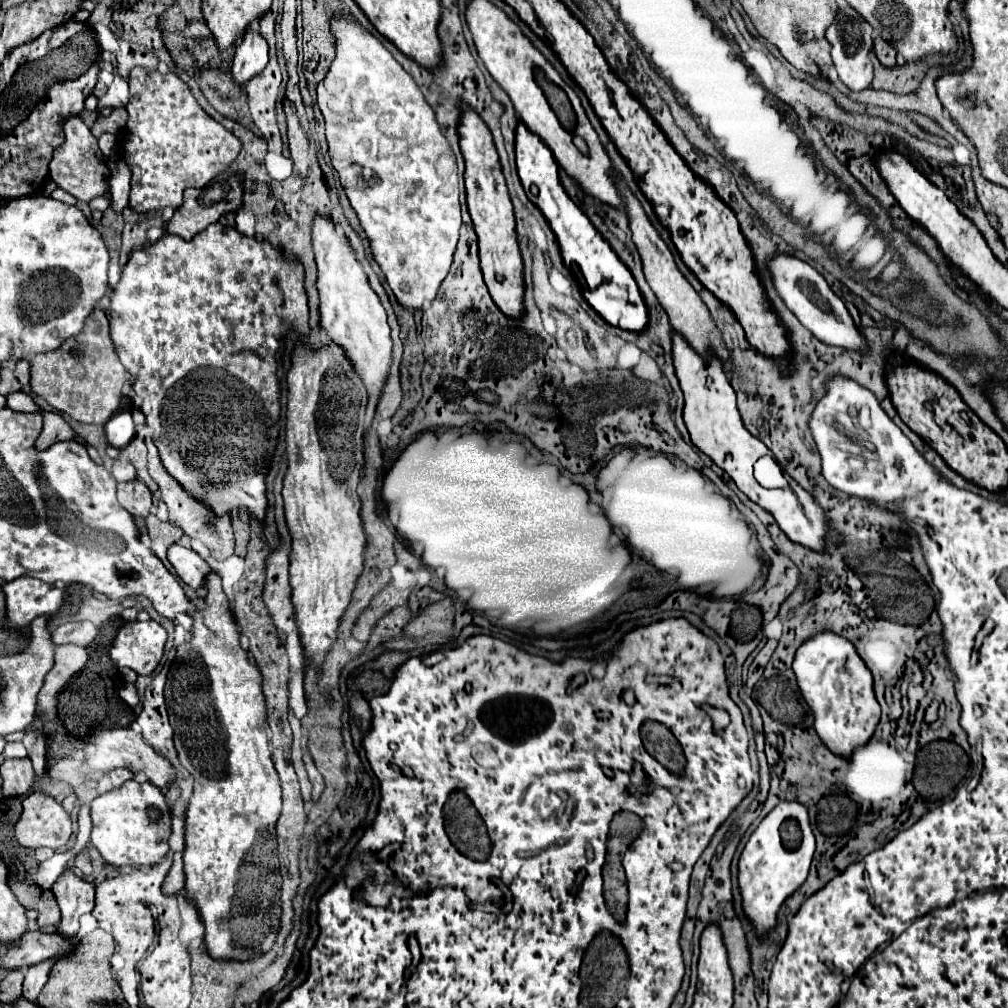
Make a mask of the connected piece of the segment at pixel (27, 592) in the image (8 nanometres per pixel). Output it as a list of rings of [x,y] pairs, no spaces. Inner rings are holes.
[[[17,578],[3,586],[7,596],[9,628],[25,628],[39,614],[55,614],[63,602],[63,591],[37,578]]]

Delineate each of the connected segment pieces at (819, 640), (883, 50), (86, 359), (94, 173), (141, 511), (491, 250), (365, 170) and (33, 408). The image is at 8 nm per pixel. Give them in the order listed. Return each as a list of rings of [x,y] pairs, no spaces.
[[[823,632],[801,644],[795,654],[793,672],[803,700],[813,712],[813,728],[817,736],[835,756],[849,760],[855,748],[869,742],[881,720],[881,706],[873,692],[873,676],[869,668],[849,640],[833,632]]]
[[[877,38],[875,44],[873,44],[873,50],[875,50],[877,60],[879,60],[885,68],[893,68],[893,66],[895,66],[895,50],[891,48],[891,44],[887,44],[885,40]]]
[[[95,308],[85,322],[85,328],[65,340],[57,350],[37,354],[31,360],[31,388],[43,396],[55,410],[83,424],[105,424],[121,402],[121,388],[125,384],[125,368],[119,362],[105,310]]]
[[[69,116],[63,122],[63,132],[65,132],[65,142],[55,148],[53,160],[49,162],[51,180],[59,188],[63,188],[65,192],[83,202],[89,202],[95,196],[109,192],[109,168],[105,156],[101,156],[97,140],[91,136],[91,130],[83,124],[79,116]]]
[[[139,478],[129,480],[129,482],[121,482],[117,486],[117,498],[119,498],[119,504],[133,518],[147,518],[147,514],[153,510],[151,492]]]
[[[465,108],[461,116],[461,152],[465,158],[465,188],[467,188],[467,204],[469,214],[473,218],[473,226],[479,238],[479,258],[481,258],[481,272],[485,278],[485,284],[489,288],[489,294],[497,308],[507,318],[521,318],[525,314],[523,308],[523,292],[525,292],[525,280],[523,280],[523,258],[517,244],[517,232],[515,232],[515,216],[513,216],[513,204],[509,198],[509,190],[501,172],[499,156],[491,138],[491,132],[485,128],[485,122],[471,110]]]
[[[347,10],[331,20],[331,28],[337,38],[337,58],[327,76],[317,84],[317,106],[325,118],[331,164],[339,174],[339,182],[369,238],[371,254],[383,270],[397,302],[407,310],[421,310],[425,302],[437,296],[459,240],[461,204],[455,154],[441,134],[435,112],[421,96],[421,90],[383,44],[355,24]]]
[[[13,392],[7,396],[7,408],[17,412],[39,412],[39,406],[25,392]]]

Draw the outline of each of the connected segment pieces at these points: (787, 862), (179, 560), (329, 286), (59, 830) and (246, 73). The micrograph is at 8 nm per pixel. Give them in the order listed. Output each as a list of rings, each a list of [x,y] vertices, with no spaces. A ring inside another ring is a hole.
[[[781,802],[777,804],[767,816],[765,820],[761,820],[761,824],[757,826],[757,830],[751,834],[741,858],[739,858],[739,892],[741,892],[741,910],[745,914],[745,918],[751,922],[751,926],[757,930],[757,934],[761,938],[769,936],[769,932],[775,928],[777,924],[777,912],[781,908],[781,904],[807,880],[809,874],[809,866],[813,860],[813,852],[815,852],[815,836],[813,830],[809,826],[809,816],[807,816],[807,808],[799,802]],[[785,820],[797,820],[799,828],[803,832],[803,842],[797,850],[789,852],[783,848],[781,836],[779,836],[779,828]]]
[[[173,544],[169,548],[169,562],[173,564],[177,576],[189,586],[189,588],[203,588],[207,574],[211,572],[211,566],[195,552],[189,548],[183,548],[179,544]]]
[[[321,216],[315,218],[313,250],[315,250],[317,268],[319,268],[317,288],[321,298],[321,306],[319,306],[321,326],[325,328],[329,340],[343,348],[353,370],[363,380],[369,396],[375,396],[375,394],[379,396],[389,376],[391,350],[393,350],[387,314],[377,294],[371,290],[367,276],[355,258],[353,248],[343,236],[339,236],[335,222],[329,222]]]
[[[33,790],[23,800],[23,814],[19,822],[15,824],[15,838],[25,848],[61,848],[67,844],[71,836],[71,816],[63,810],[61,802],[57,802],[53,796],[45,794],[43,790]]]
[[[251,26],[245,30],[233,60],[233,80],[245,84],[267,66],[267,42]]]

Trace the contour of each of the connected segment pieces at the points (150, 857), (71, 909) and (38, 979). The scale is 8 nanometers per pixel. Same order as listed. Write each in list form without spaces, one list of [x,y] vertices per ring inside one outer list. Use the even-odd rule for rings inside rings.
[[[129,780],[121,788],[109,790],[101,796],[97,796],[91,802],[91,818],[93,818],[93,832],[91,832],[91,844],[101,852],[103,860],[111,866],[125,866],[125,864],[137,864],[137,866],[153,866],[165,860],[169,852],[169,836],[171,836],[171,814],[169,806],[165,802],[165,796],[161,790],[151,782],[135,782]]]
[[[65,868],[63,874],[53,884],[51,892],[61,908],[61,922],[57,930],[67,936],[75,936],[79,932],[79,918],[93,910],[93,892],[95,884],[81,880],[73,874],[73,870]]]
[[[45,960],[33,968],[27,968],[25,972],[25,982],[23,982],[23,998],[29,1002],[37,1002],[37,996],[41,992],[41,988],[47,982],[49,970],[55,964],[55,960]]]

